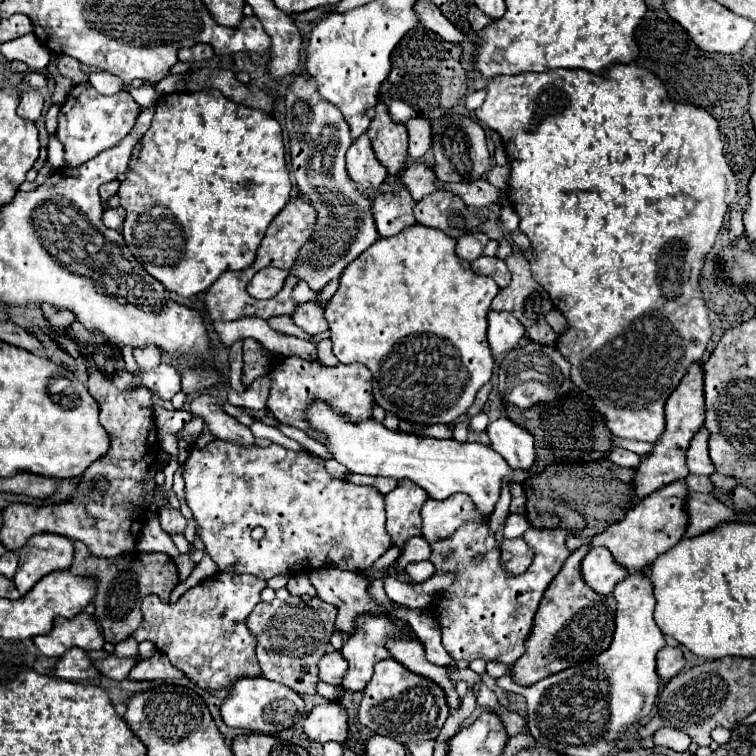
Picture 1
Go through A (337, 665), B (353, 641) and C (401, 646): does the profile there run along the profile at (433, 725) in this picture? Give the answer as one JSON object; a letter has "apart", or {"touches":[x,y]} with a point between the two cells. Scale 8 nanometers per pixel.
{"A":"apart","B":{"touches":[373,671]},"C":{"touches":[427,677]}}

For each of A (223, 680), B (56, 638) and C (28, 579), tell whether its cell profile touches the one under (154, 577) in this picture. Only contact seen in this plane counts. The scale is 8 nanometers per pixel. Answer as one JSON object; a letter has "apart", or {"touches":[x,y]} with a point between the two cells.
{"A":{"touches":[141,610]},"B":{"touches":[100,626]},"C":{"touches":[73,554]}}

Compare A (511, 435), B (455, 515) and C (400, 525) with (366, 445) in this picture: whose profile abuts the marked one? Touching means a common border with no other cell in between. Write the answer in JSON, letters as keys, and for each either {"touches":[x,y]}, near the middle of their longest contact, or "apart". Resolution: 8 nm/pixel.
{"A":{"touches":[505,459]},"B":{"touches":[467,495]},"C":{"touches":[417,485]}}

